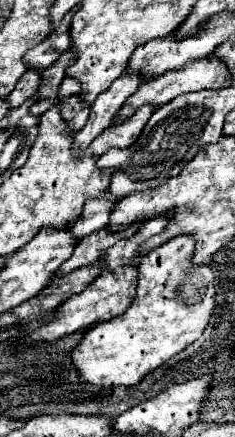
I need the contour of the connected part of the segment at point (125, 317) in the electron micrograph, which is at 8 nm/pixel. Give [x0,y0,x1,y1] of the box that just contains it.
[70,236,216,388]

